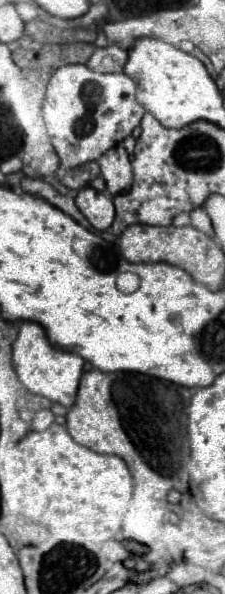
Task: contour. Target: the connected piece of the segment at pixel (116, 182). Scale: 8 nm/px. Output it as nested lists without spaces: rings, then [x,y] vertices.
[[[117,143],[115,147],[111,147],[111,151],[107,151],[101,159],[101,177],[107,183],[107,191],[111,195],[117,195],[121,191],[127,191],[133,183],[133,173],[131,173],[131,161],[129,155],[123,147],[123,143]]]

